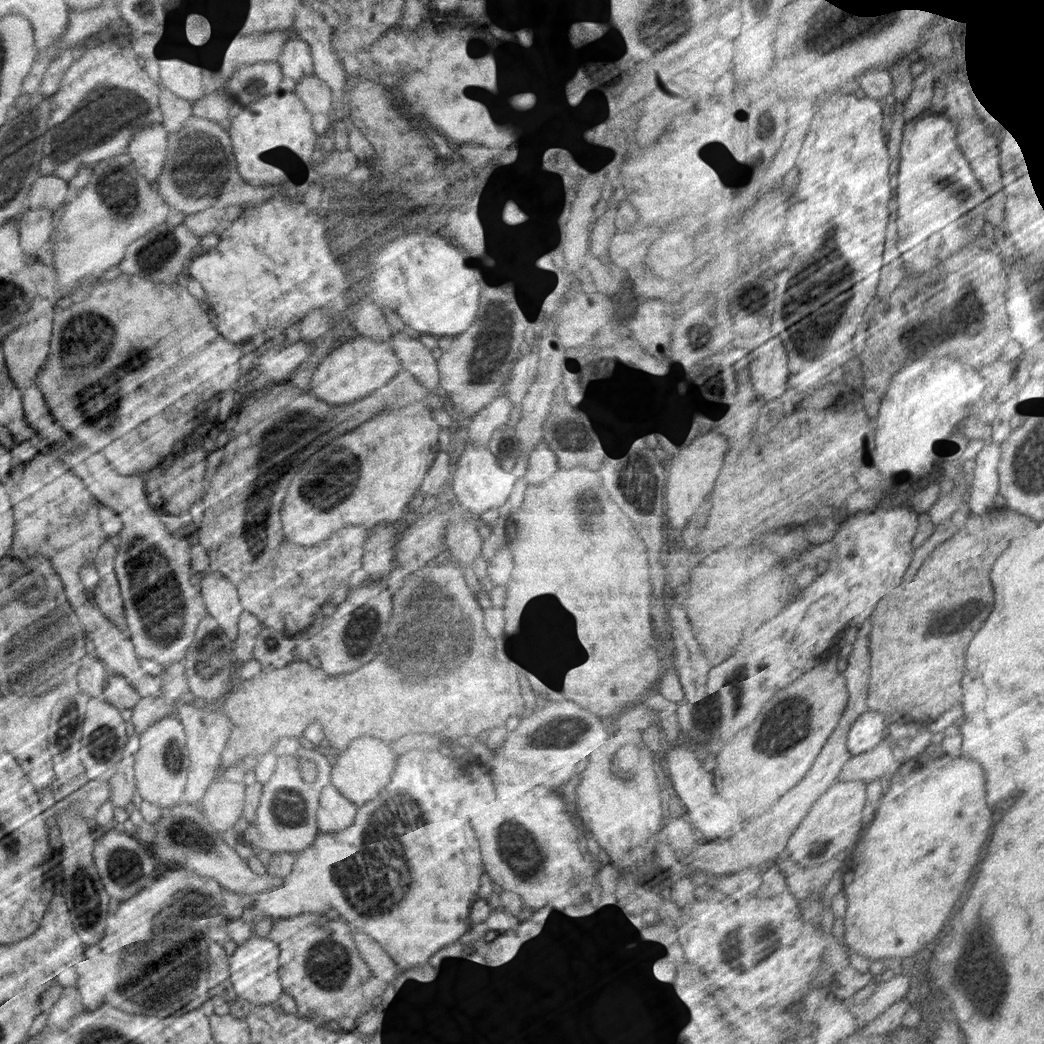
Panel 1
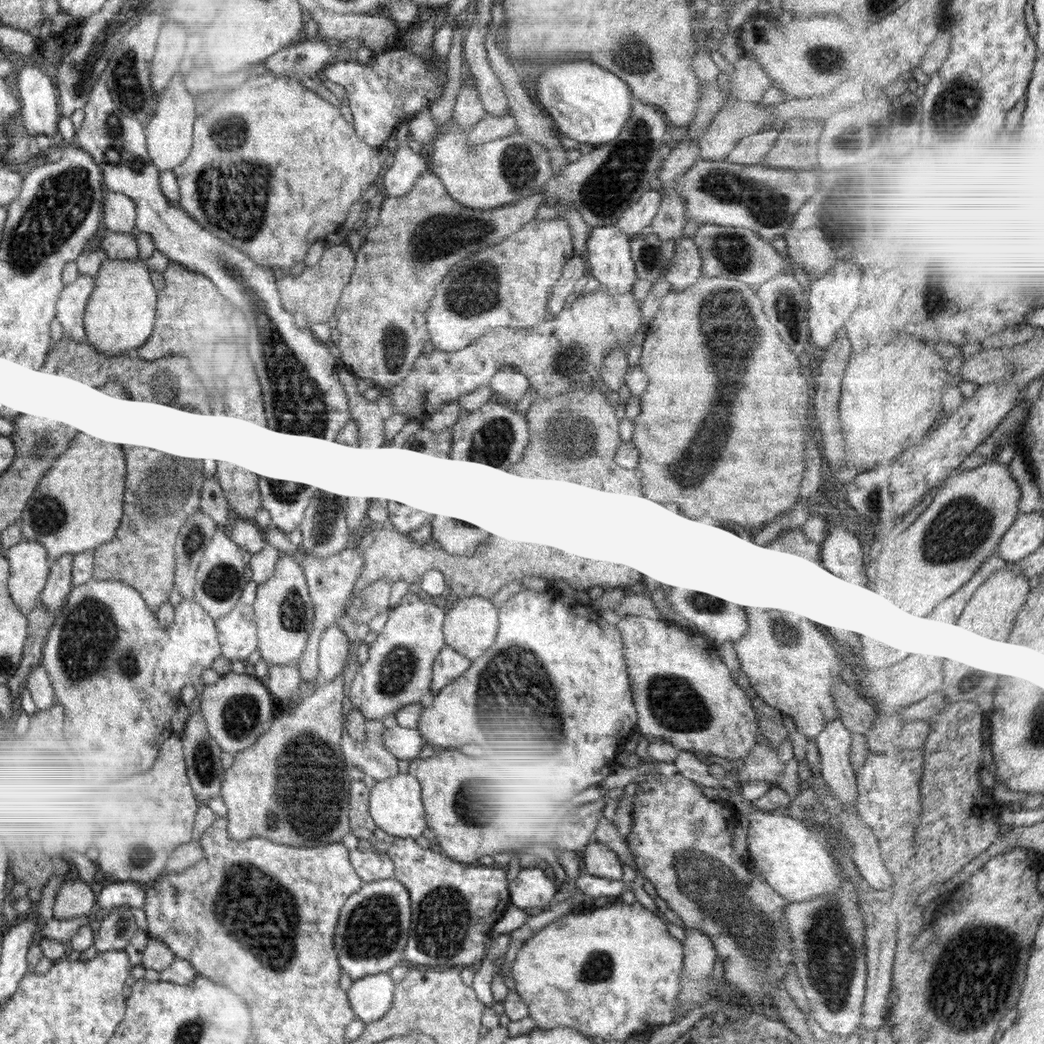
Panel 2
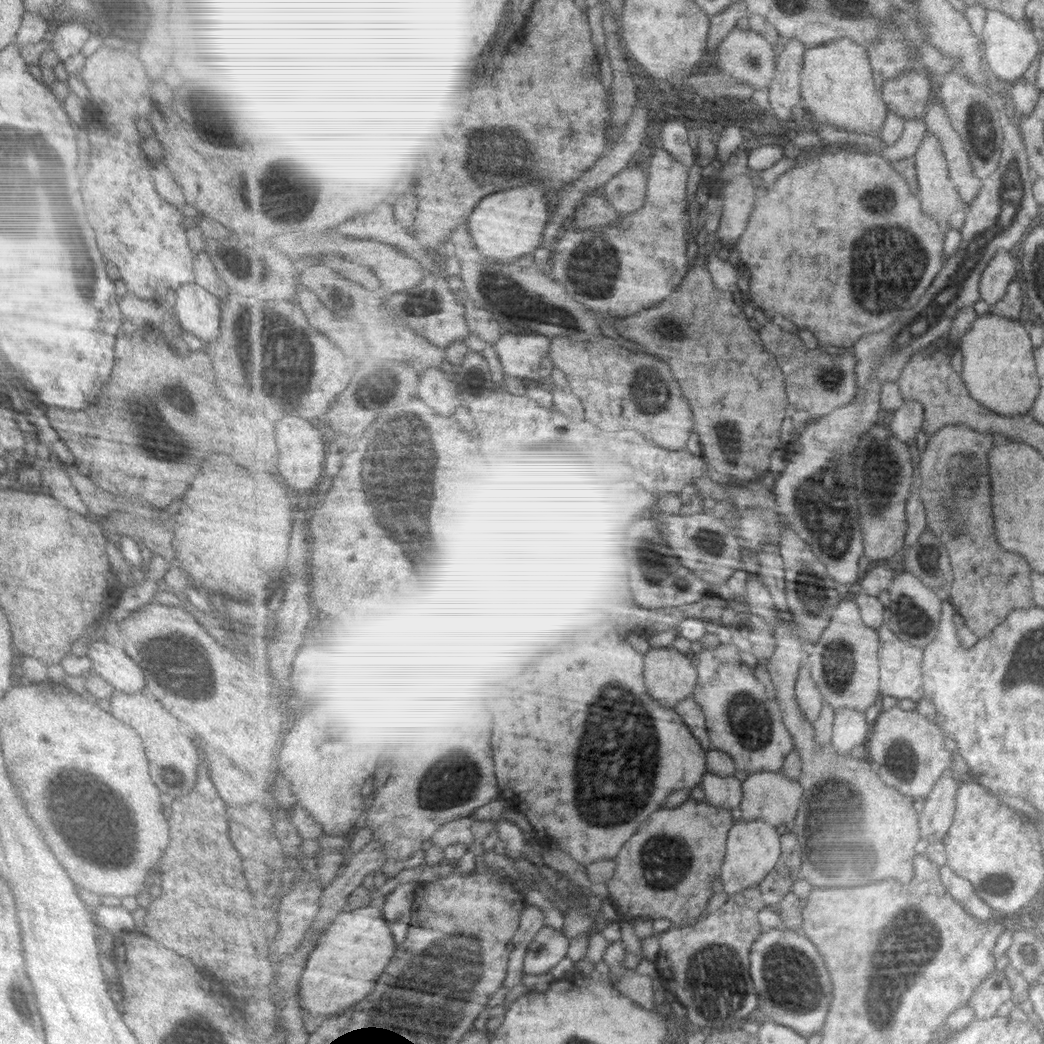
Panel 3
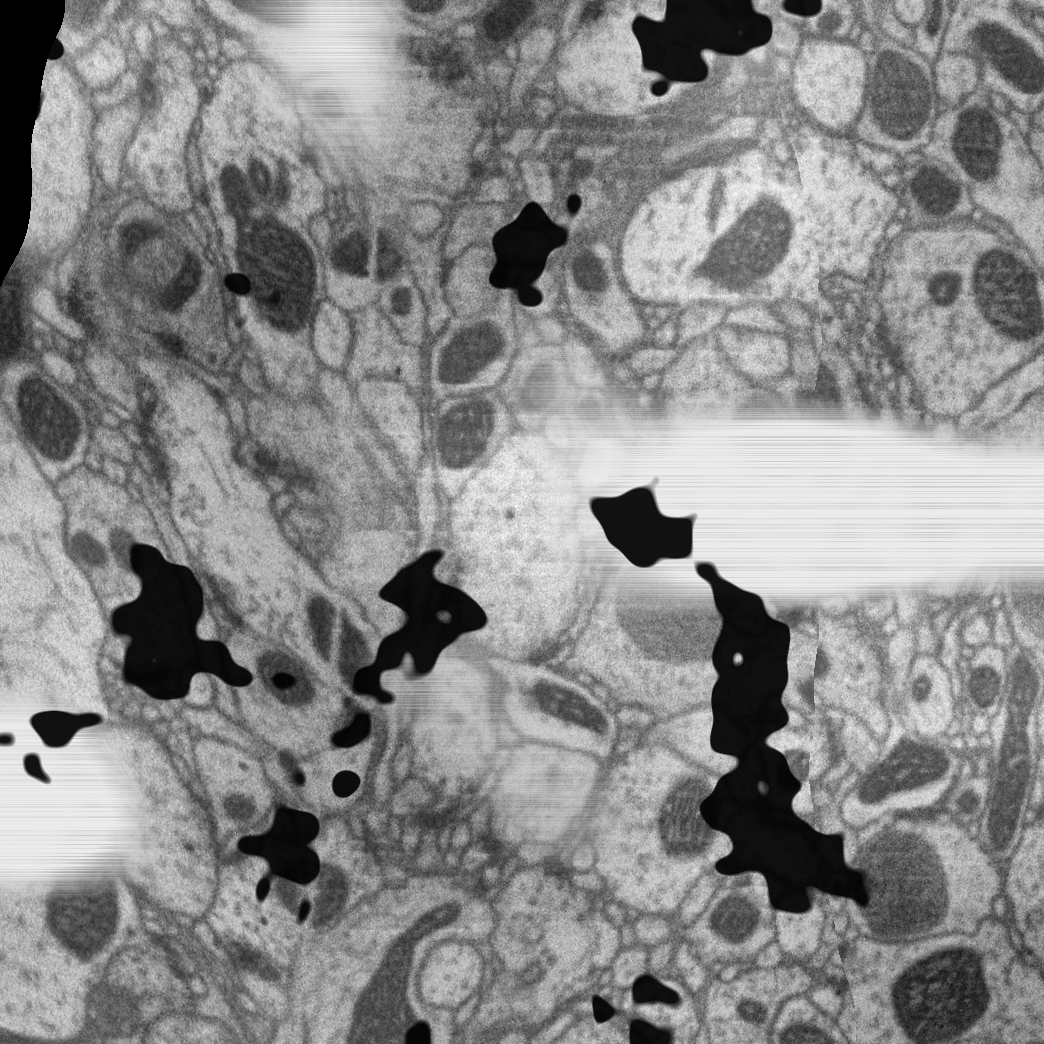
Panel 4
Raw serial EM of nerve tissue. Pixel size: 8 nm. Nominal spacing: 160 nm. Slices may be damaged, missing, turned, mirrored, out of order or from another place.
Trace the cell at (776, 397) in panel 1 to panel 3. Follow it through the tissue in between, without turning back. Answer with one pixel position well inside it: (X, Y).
(198, 312)

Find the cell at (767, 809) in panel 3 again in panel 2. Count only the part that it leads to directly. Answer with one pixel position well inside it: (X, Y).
(368, 756)

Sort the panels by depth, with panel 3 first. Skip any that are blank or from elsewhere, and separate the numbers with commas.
3, 2, 1, 4

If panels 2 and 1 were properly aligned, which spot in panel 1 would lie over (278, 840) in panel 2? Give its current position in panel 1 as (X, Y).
(137, 1006)

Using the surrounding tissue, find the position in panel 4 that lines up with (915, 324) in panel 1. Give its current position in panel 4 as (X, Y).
(177, 285)

